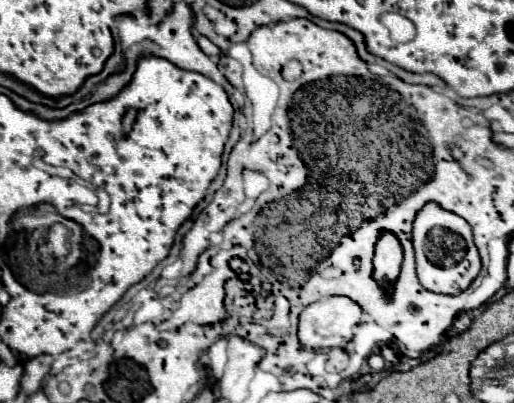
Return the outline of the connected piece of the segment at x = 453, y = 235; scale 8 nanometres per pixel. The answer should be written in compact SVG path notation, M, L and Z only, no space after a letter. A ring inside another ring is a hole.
M427 202L413 222L413 246L417 260L419 282L437 294L459 294L479 274L481 258L473 242L471 226L457 214L441 208L435 202Z

